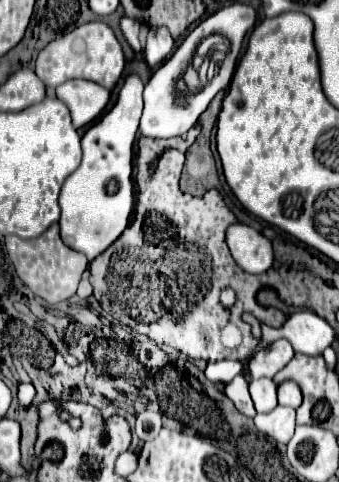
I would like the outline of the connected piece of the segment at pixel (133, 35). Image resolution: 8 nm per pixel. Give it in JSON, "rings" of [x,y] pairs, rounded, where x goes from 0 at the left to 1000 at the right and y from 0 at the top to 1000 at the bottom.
{"rings":[[[360,35],[354,41],[354,58],[357,64],[392,102],[395,110],[413,110],[422,106],[422,98],[410,85],[410,62],[416,56],[416,46],[398,39],[386,39],[378,35]]]}

